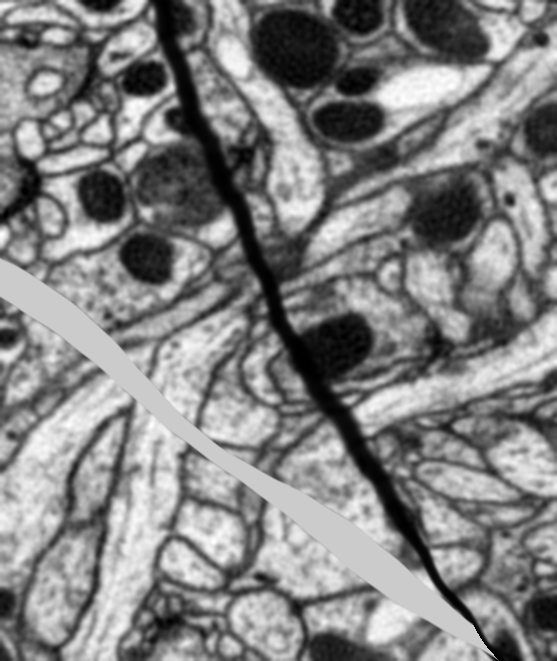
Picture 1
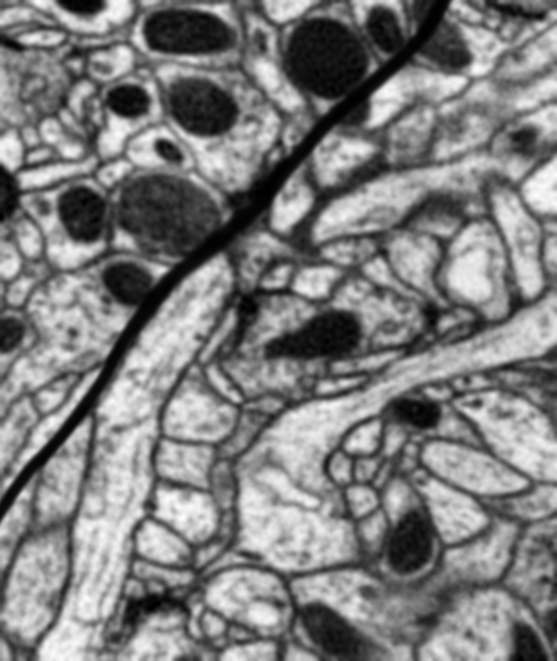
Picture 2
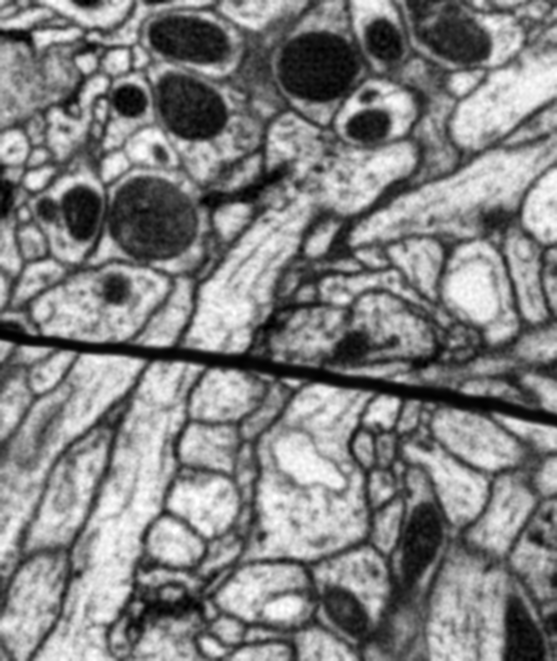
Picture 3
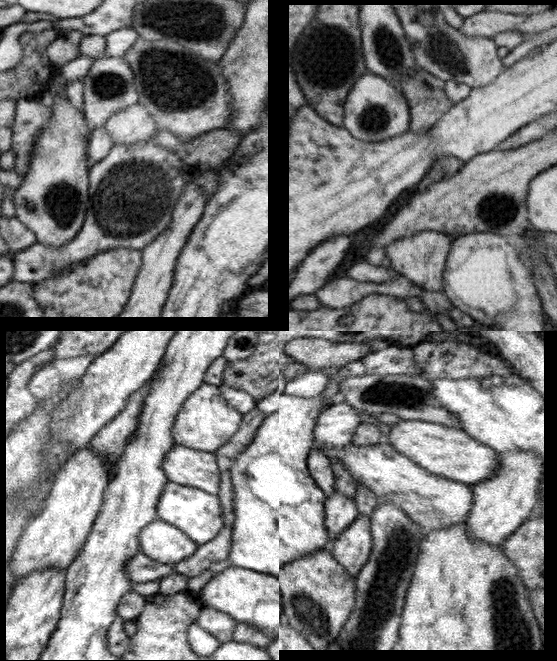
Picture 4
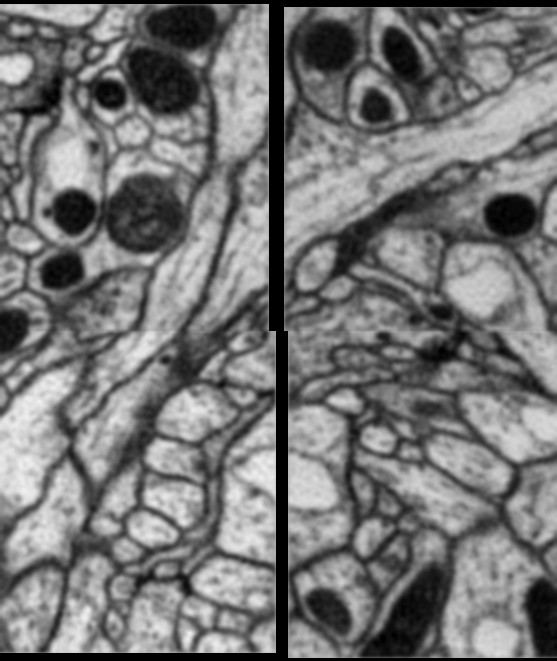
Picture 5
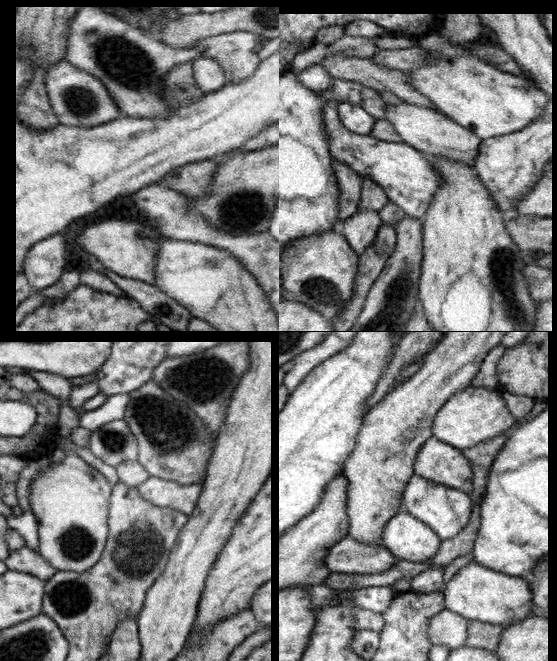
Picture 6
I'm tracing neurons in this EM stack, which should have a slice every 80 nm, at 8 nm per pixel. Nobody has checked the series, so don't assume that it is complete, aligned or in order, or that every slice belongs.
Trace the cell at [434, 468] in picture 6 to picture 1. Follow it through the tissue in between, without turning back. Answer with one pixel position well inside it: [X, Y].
[219, 482]

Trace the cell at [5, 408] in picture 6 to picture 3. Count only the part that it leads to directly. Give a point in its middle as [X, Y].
[58, 36]

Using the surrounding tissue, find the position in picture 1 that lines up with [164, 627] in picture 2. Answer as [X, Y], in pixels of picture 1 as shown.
[182, 646]

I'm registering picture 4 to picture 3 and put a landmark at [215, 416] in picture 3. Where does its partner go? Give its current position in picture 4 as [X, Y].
[202, 445]

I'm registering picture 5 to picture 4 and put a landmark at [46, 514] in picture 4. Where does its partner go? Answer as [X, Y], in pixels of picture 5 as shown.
[40, 503]

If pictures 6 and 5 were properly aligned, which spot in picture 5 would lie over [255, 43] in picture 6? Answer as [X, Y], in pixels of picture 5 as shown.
[510, 59]

